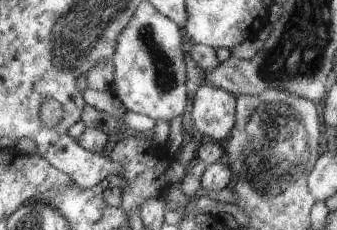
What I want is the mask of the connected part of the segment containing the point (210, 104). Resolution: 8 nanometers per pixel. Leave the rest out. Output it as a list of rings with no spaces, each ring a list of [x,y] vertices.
[[[203,84],[193,99],[193,132],[215,140],[227,138],[237,121],[237,97],[219,86]]]

